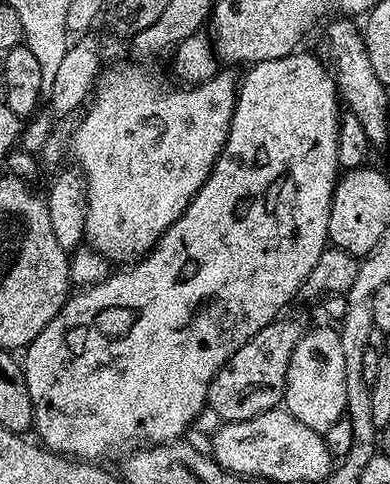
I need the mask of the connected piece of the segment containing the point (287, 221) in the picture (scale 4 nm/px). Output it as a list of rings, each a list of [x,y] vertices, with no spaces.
[[[293,53],[275,59],[274,61],[262,61],[261,63],[251,64],[247,68],[248,71],[238,83],[238,90],[236,93],[236,108],[232,114],[230,121],[230,133],[226,137],[226,145],[222,149],[222,153],[218,157],[218,161],[214,165],[214,169],[210,173],[208,180],[202,185],[202,189],[198,189],[198,193],[190,201],[190,205],[182,213],[182,217],[178,221],[174,221],[174,225],[170,225],[166,229],[166,233],[156,243],[156,246],[139,260],[135,265],[129,266],[127,269],[120,269],[117,273],[109,274],[107,279],[102,280],[101,283],[93,283],[85,286],[80,291],[73,294],[66,302],[64,308],[54,317],[54,321],[50,321],[50,325],[46,325],[46,329],[42,329],[42,333],[38,333],[38,337],[34,337],[34,341],[23,352],[22,366],[24,368],[24,376],[26,377],[26,385],[30,389],[30,401],[34,405],[34,417],[32,422],[34,424],[35,434],[38,436],[39,442],[47,447],[49,451],[55,451],[57,455],[63,457],[71,457],[77,461],[96,461],[99,460],[99,455],[104,455],[107,451],[116,451],[119,447],[128,447],[127,449],[136,449],[141,445],[155,445],[158,443],[170,443],[181,438],[180,435],[200,414],[205,414],[206,404],[208,402],[208,382],[215,377],[218,369],[222,369],[222,365],[226,365],[226,361],[230,361],[230,357],[234,357],[234,353],[238,349],[242,349],[242,345],[246,345],[246,341],[250,341],[257,333],[263,329],[266,324],[273,322],[281,314],[280,311],[293,298],[297,298],[301,285],[306,281],[306,277],[310,273],[310,269],[314,269],[314,265],[318,261],[318,257],[322,254],[325,247],[329,246],[330,240],[328,238],[328,222],[330,221],[330,201],[332,200],[332,190],[336,187],[336,180],[338,172],[341,170],[340,162],[338,161],[338,129],[340,128],[340,117],[342,114],[342,104],[340,96],[336,90],[335,78],[315,59],[312,55],[300,55],[301,53]]]

